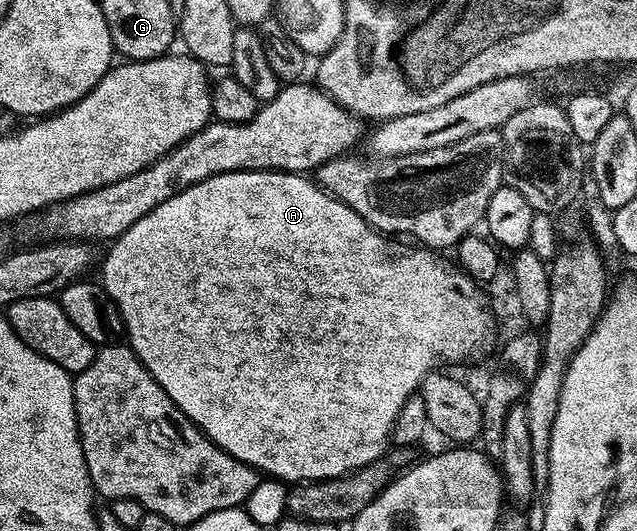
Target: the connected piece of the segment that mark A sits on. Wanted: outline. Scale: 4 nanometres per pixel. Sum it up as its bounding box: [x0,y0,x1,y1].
[101,169,497,483]

